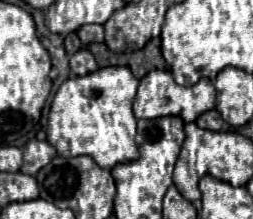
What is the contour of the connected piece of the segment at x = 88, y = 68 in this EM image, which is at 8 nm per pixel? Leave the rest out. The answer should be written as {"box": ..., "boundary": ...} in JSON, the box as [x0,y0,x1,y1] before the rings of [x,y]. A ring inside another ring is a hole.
{"box":[69,48,97,76],"boundary":[[[87,48],[79,50],[77,54],[73,54],[71,60],[69,60],[69,64],[71,64],[71,72],[75,76],[85,76],[85,74],[97,70],[97,62],[95,62],[93,54]]]}

